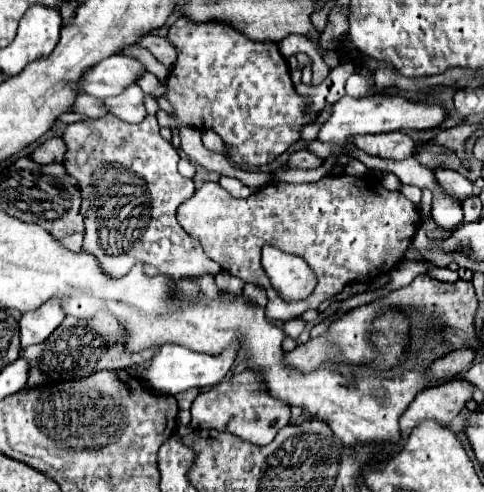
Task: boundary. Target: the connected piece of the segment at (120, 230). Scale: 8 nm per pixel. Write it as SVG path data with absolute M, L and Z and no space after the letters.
M105 115L99 119L87 119L79 123L71 123L65 127L63 141L67 145L67 153L63 165L71 177L77 179L81 189L81 213L85 217L85 239L83 251L95 255L105 273L111 277L123 277L137 261L147 263L147 273L167 273L173 277L185 275L217 275L221 267L215 265L203 251L201 243L189 237L175 219L177 207L195 193L193 179L185 179L177 171L179 153L177 149L159 135L159 125L155 115L147 115L145 121L131 125L113 115Z

